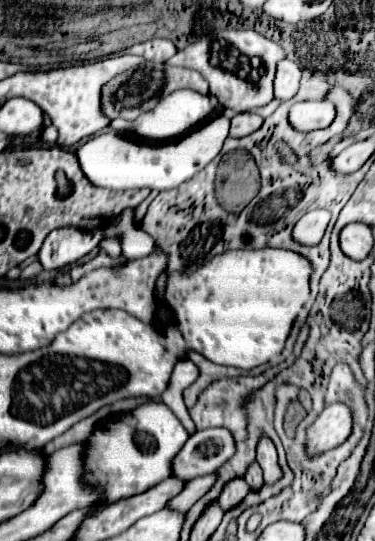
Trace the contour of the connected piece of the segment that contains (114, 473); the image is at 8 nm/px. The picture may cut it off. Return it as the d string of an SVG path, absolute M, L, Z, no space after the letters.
M142 404L132 414L120 416L120 420L96 428L86 452L86 480L106 490L104 502L108 504L146 492L172 474L172 460L186 440L188 432L166 404Z

